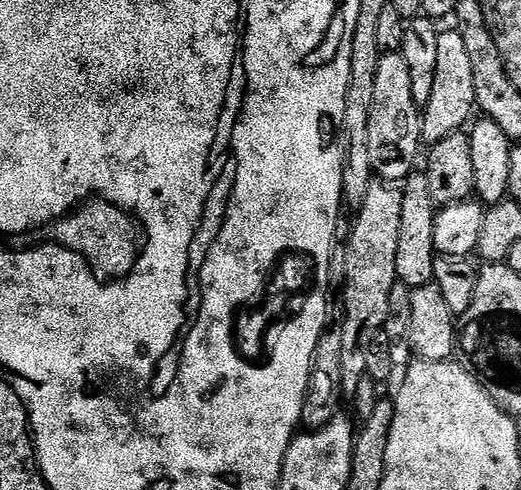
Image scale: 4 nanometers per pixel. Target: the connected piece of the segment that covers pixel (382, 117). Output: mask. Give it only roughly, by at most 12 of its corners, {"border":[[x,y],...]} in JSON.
{"border":[[382,53],[367,127],[374,174],[401,183],[423,153],[411,71]]}

